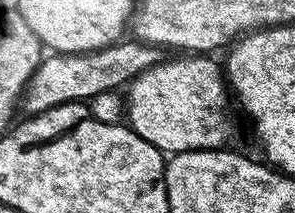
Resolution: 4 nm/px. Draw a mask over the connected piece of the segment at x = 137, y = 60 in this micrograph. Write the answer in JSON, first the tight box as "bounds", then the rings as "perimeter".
{"bounds":[21,38,157,114],"perimeter":[[[120,38],[104,48],[88,48],[81,52],[51,52],[40,59],[32,75],[28,77],[22,89],[21,108],[23,106],[24,113],[38,114],[44,112],[45,109],[55,108],[58,104],[68,104],[76,102],[75,100],[90,101],[91,97],[96,96],[98,92],[118,89],[119,83],[120,85],[126,83],[136,73],[143,72],[150,64],[155,63],[157,59],[155,52],[156,49],[152,45],[134,38]]]}

